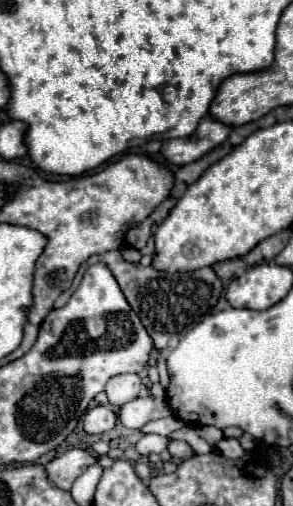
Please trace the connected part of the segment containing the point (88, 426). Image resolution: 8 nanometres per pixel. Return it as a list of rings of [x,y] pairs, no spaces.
[[[93,406],[85,412],[85,432],[87,434],[103,434],[109,432],[117,422],[117,414],[113,408]]]

